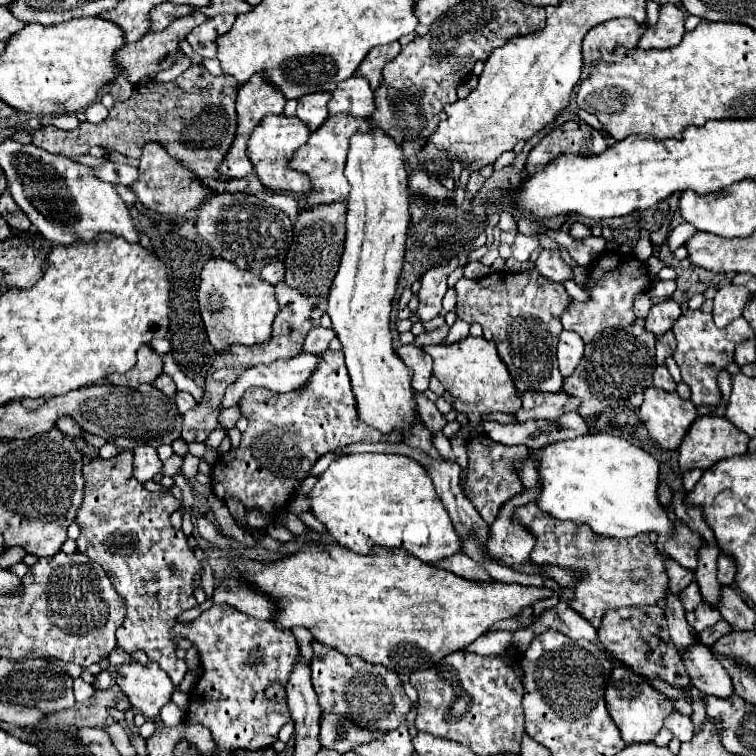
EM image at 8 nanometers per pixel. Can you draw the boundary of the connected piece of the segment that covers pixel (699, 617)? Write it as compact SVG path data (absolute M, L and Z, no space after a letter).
M702 602L698 608L696 608L696 614L694 612L688 612L686 614L686 620L692 628L696 628L698 632L702 632L704 628L710 628L714 626L718 620L722 620L720 612L716 606L708 606L706 602Z

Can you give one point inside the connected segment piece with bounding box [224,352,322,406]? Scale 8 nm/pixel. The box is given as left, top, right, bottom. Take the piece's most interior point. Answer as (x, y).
(283, 375)

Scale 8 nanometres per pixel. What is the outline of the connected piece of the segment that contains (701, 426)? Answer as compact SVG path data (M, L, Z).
M698 416L692 426L688 428L678 452L680 452L680 474L700 468L706 470L710 468L714 462L722 460L722 458L730 458L736 454L746 454L748 448L748 434L744 434L742 430L738 430L736 426L732 426L726 418L720 416Z

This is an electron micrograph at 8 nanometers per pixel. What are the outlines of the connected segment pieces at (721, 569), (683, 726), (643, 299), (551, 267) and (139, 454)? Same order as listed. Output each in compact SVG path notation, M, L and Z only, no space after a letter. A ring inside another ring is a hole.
M720 554L718 558L718 582L724 586L730 586L736 578L736 560L730 554Z
M674 710L666 720L664 720L664 728L670 730L674 734L674 738L678 738L680 742L688 742L694 734L694 724L688 716L680 714L678 710Z
M648 294L636 296L636 300L634 300L634 314L636 314L636 318L646 318L650 308L652 308L652 298Z
M542 250L536 260L536 270L554 282L564 282L572 278L570 266L560 258L560 250Z
M140 446L134 450L134 478L138 478L142 484L154 480L162 472L162 460L158 458L156 448L152 446Z

